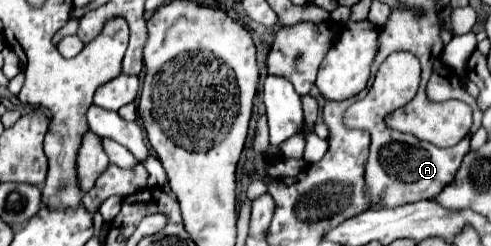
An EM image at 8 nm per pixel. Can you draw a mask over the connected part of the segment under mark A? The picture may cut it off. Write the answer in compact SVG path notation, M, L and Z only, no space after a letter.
M388 125L372 129L370 133L372 145L366 169L368 195L372 205L382 207L396 207L434 197L436 193L440 193L440 189L444 189L444 185L454 179L464 153L470 149L470 135L466 135L458 145L450 149L440 149L436 145L430 145L428 141L420 141L414 135L390 129Z

